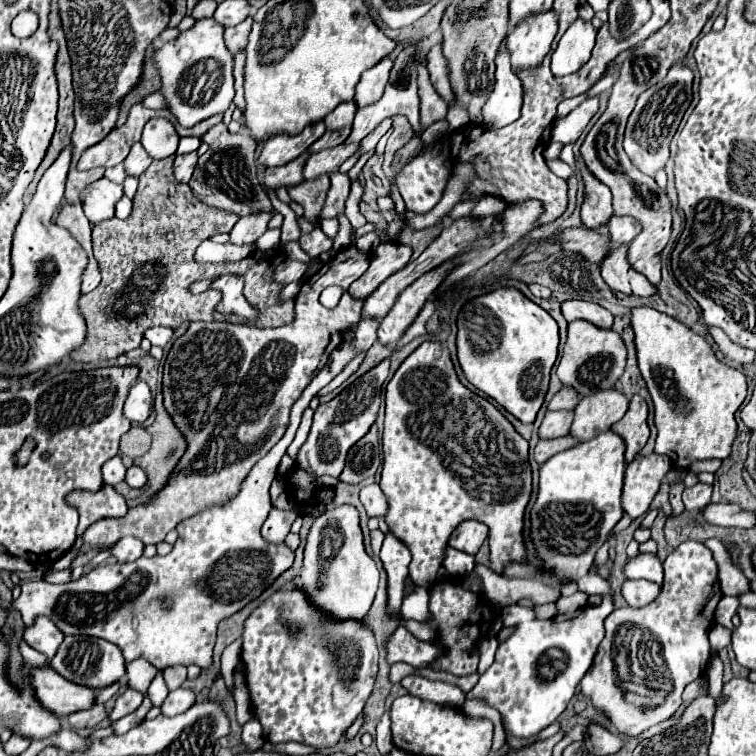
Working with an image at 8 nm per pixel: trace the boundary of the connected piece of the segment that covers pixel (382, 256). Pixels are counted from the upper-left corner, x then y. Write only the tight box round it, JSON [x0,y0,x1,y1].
[349,243,411,297]

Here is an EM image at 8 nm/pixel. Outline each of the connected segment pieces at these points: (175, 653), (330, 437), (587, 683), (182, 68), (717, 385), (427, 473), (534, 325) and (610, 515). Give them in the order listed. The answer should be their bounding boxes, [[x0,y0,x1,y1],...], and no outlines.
[[12,317,381,671],[297,359,390,477],[581,541,721,737],[155,19,235,127],[631,307,747,471],[381,341,533,589],[457,287,559,423],[531,431,625,581]]

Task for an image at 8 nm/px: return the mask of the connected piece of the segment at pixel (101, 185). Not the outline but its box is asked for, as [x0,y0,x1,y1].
[83,177,123,223]

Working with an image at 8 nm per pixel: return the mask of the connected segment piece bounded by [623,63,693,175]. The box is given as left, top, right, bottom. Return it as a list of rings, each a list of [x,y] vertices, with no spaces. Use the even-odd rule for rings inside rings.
[[[675,63],[663,81],[659,81],[651,89],[647,89],[637,99],[637,105],[635,105],[635,109],[627,121],[623,145],[625,145],[627,153],[631,155],[631,161],[643,173],[655,175],[661,167],[665,167],[665,163],[669,159],[671,137],[675,135],[683,113],[691,105],[691,85],[693,85],[693,71],[683,63]]]

